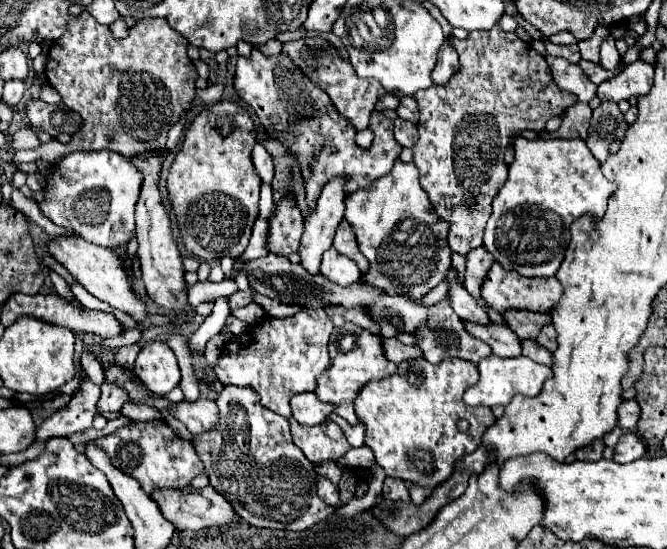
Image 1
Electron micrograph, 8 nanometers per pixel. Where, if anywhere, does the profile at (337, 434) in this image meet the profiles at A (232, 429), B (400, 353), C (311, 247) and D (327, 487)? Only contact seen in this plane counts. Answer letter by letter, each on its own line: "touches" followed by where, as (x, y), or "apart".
A: touches (296, 444)
B: apart
C: apart
D: apart

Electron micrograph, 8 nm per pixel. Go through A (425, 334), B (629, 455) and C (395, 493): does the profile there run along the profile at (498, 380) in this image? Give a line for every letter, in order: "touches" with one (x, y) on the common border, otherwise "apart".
A: touches (483, 357)
B: apart
C: apart

